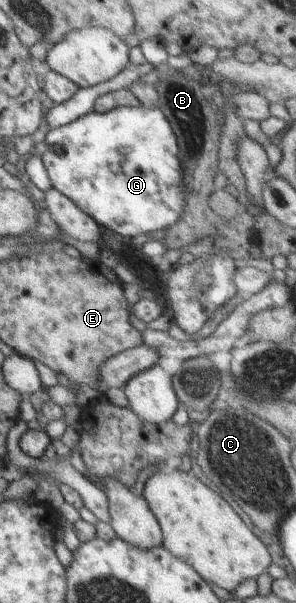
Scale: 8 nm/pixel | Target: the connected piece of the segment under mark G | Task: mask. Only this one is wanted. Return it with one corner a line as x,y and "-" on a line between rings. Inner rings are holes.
121,106
105,113
94,110
66,126
49,130
45,136
48,150
42,154
48,178
58,192
68,196
82,212
90,214
99,225
132,238
157,230
166,230
181,220
186,208
189,186
182,180
180,148
176,134
164,112
156,108

